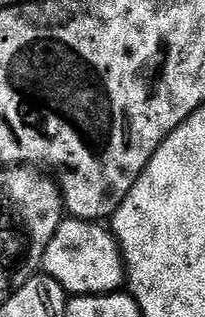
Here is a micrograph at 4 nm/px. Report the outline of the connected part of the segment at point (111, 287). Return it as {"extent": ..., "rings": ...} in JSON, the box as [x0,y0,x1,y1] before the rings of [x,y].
{"extent":[43,217,123,297],"rings":[[[67,217],[52,237],[43,258],[43,271],[59,281],[66,294],[75,297],[112,294],[122,288],[123,283],[118,279],[121,269],[118,259],[120,246],[116,236],[108,228],[102,227],[102,224],[92,220]]]}

